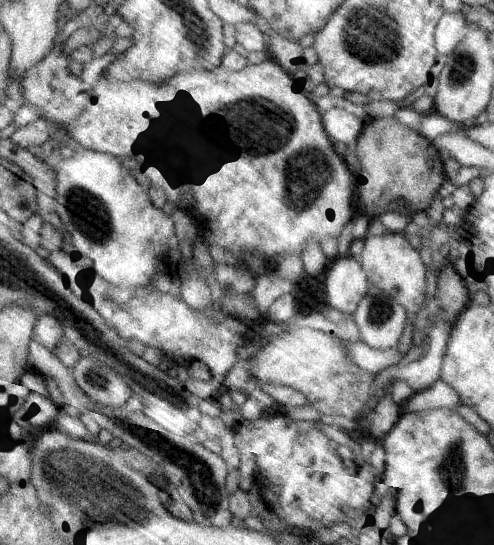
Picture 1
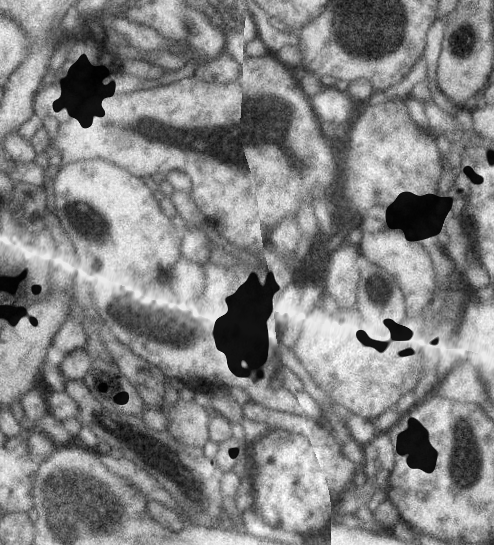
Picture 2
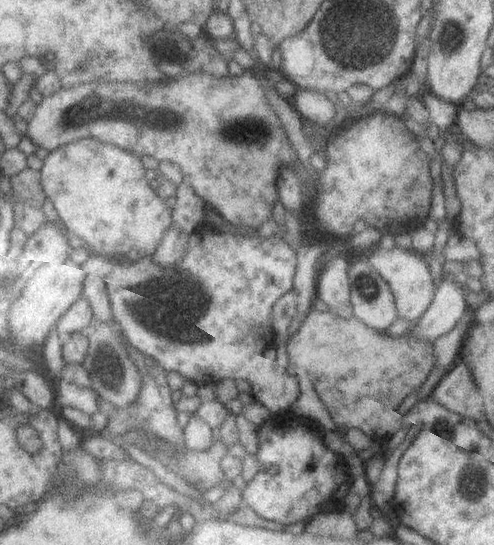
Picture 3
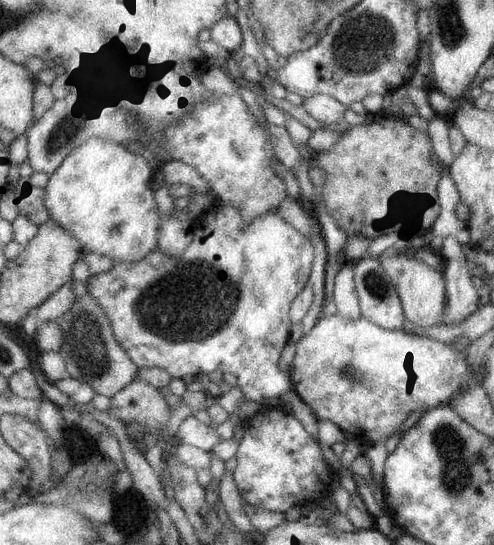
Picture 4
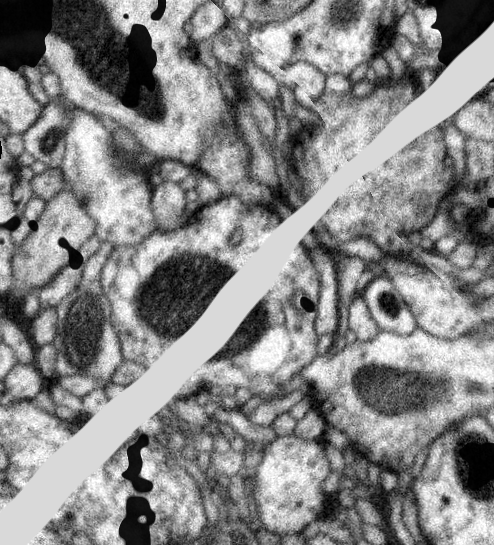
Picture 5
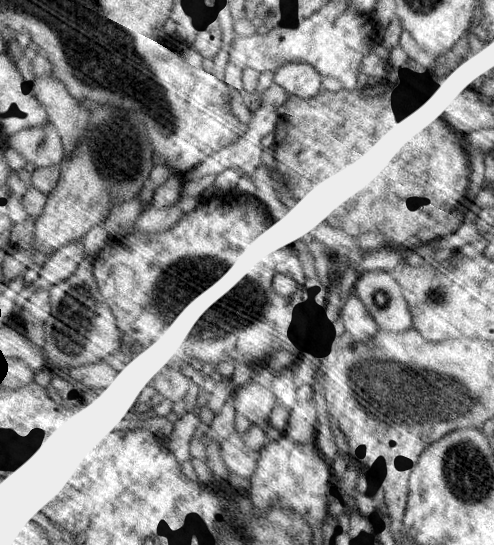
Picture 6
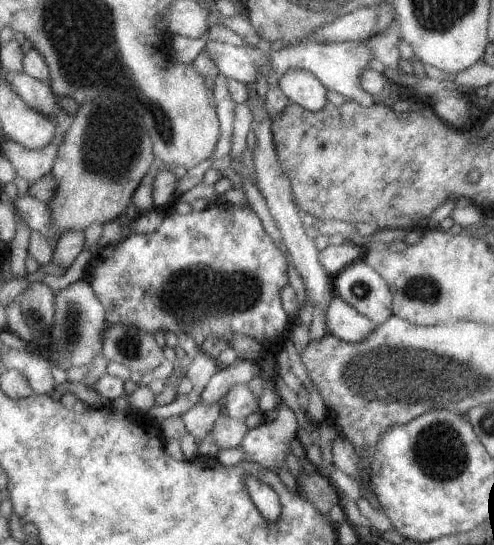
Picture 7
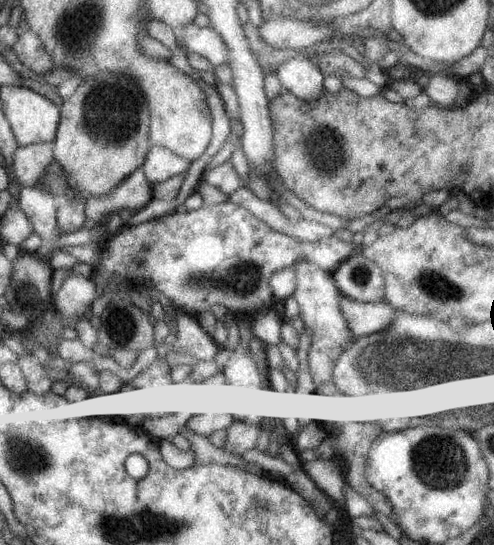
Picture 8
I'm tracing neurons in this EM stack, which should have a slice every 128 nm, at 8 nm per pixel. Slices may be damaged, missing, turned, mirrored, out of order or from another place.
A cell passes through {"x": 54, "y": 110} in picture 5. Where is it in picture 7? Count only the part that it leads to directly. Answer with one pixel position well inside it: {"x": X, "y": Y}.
{"x": 33, "y": 166}

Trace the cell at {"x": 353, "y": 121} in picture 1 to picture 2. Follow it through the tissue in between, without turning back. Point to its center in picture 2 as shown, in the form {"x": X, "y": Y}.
{"x": 335, "y": 107}

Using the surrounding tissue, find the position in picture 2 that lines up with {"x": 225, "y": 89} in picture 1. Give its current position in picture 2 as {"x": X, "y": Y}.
{"x": 230, "y": 102}

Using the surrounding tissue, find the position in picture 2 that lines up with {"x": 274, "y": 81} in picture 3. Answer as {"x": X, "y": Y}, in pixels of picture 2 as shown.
{"x": 279, "y": 72}

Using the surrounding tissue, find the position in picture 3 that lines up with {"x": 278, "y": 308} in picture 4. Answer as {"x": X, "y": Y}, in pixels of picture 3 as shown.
{"x": 263, "y": 305}

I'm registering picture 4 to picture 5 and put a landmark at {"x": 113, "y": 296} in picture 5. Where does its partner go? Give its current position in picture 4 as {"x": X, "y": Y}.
{"x": 111, "y": 300}

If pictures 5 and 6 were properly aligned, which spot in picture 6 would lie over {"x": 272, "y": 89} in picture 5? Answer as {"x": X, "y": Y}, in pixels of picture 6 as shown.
{"x": 262, "y": 79}

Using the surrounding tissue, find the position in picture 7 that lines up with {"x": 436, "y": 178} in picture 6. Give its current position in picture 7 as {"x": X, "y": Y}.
{"x": 425, "y": 178}

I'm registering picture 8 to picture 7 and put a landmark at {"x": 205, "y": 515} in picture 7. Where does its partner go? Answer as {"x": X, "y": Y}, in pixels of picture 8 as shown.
{"x": 206, "y": 527}

